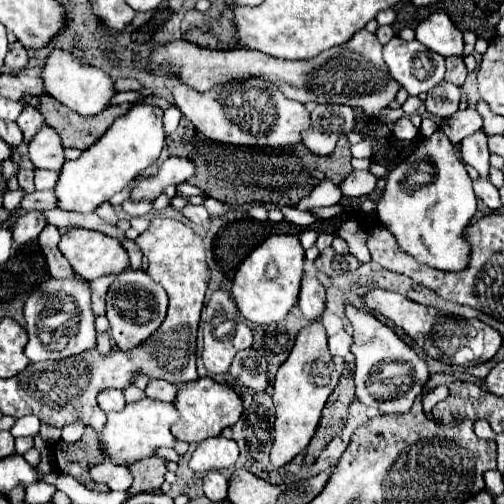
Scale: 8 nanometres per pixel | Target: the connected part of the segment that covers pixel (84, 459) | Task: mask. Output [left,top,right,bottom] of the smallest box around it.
[52,428,102,490]

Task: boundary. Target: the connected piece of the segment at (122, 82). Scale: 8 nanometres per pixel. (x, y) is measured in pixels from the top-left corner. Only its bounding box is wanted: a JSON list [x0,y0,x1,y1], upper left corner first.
[114,78,142,92]

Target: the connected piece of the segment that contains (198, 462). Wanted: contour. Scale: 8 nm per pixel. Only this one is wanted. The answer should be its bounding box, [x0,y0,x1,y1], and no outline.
[188,436,238,474]

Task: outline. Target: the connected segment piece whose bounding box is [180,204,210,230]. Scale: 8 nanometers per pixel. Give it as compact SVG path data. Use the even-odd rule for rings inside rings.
M186 204L182 210L180 210L190 222L194 222L194 224L200 224L200 226L204 226L206 230L210 228L210 214L206 212L206 208L204 206L196 206L196 204Z

